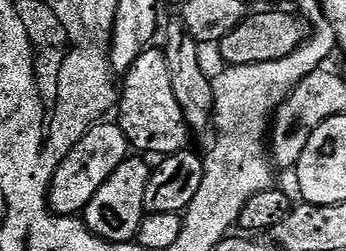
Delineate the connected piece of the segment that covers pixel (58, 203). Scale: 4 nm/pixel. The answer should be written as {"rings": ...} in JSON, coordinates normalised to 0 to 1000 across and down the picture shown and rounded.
{"rings":[[[303,494],[266,498],[251,538],[240,538],[240,554],[228,554],[228,570],[217,570],[217,586],[205,586],[199,614],[171,649],[142,749],[142,825],[168,865],[243,853],[263,793],[275,793],[275,761],[286,761],[286,745],[298,745],[298,729],[309,729],[309,713],[321,713],[361,629],[376,622],[379,582],[347,494]]]}

